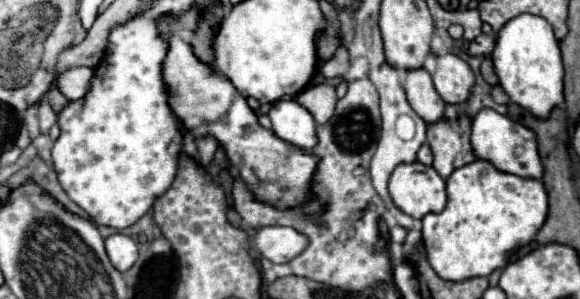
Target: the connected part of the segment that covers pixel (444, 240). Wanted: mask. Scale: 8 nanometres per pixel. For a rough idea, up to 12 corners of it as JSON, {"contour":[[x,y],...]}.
{"contour":[[485,160],[447,178],[423,218],[435,274],[505,268],[547,216],[541,180]]}

